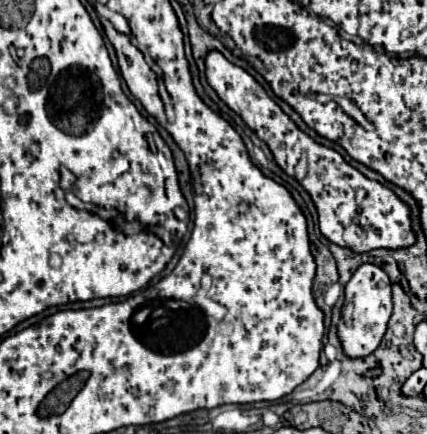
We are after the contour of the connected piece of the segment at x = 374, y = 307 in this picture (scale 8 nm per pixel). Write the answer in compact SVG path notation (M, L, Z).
M363 264L355 270L349 284L345 286L345 304L341 310L341 322L337 326L343 350L351 358L369 356L383 340L387 322L391 318L391 282L379 266Z

